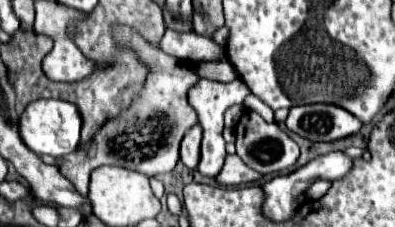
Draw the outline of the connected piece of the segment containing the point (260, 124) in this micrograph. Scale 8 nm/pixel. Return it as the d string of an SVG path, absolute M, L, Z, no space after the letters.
M247 109L237 127L235 127L235 135L237 135L237 155L243 159L245 165L249 165L251 169L255 169L261 175L267 173L275 173L281 169L287 169L291 165L295 165L295 161L299 159L299 145L285 133L279 129L277 123L267 123L259 113Z

